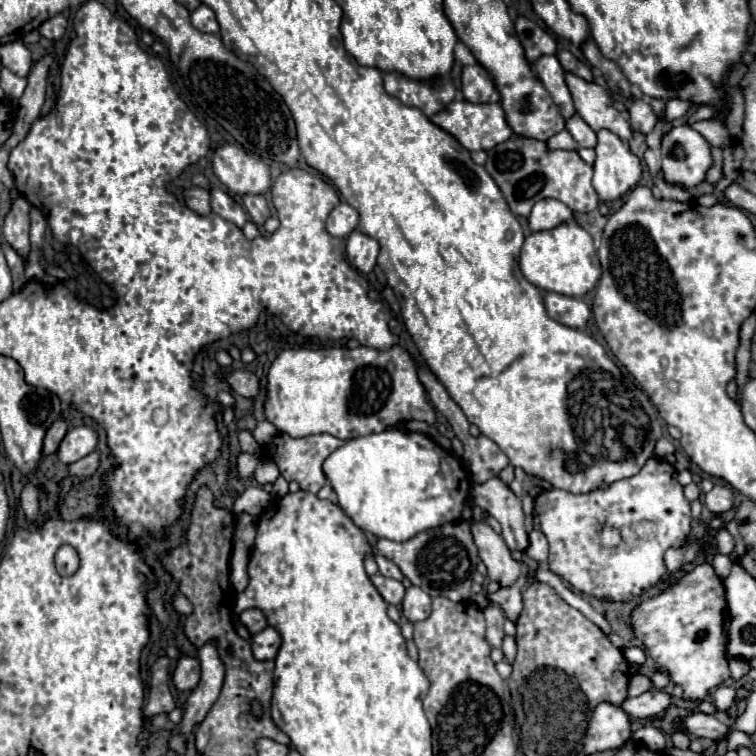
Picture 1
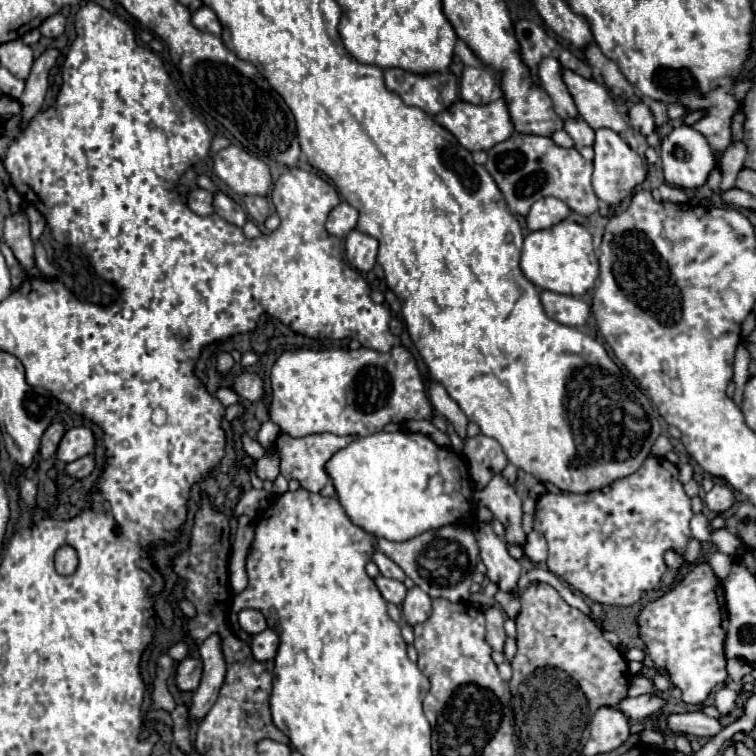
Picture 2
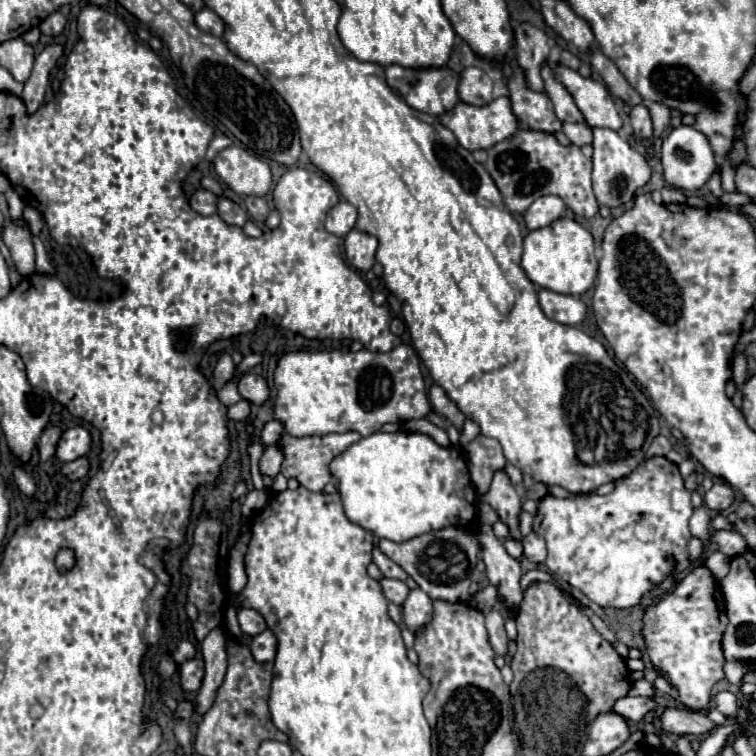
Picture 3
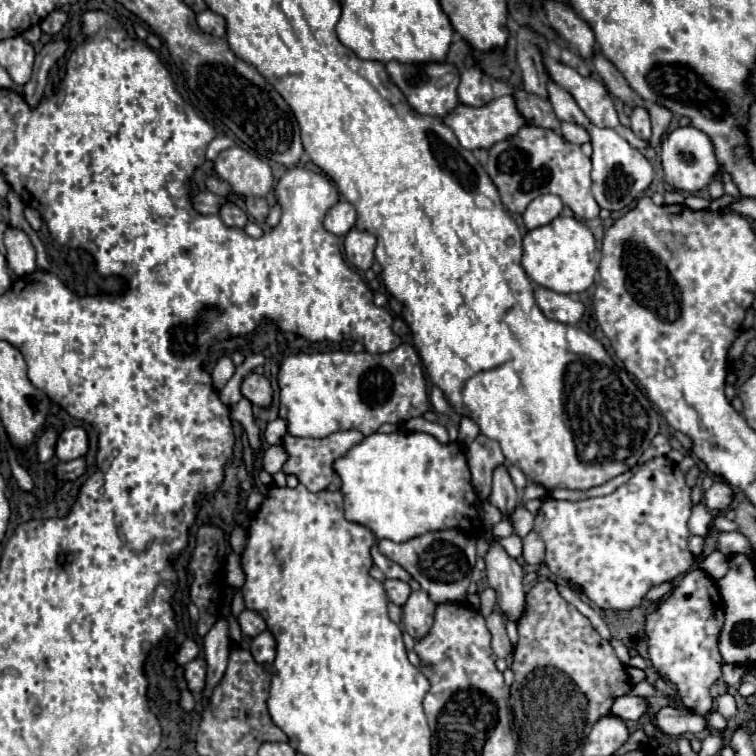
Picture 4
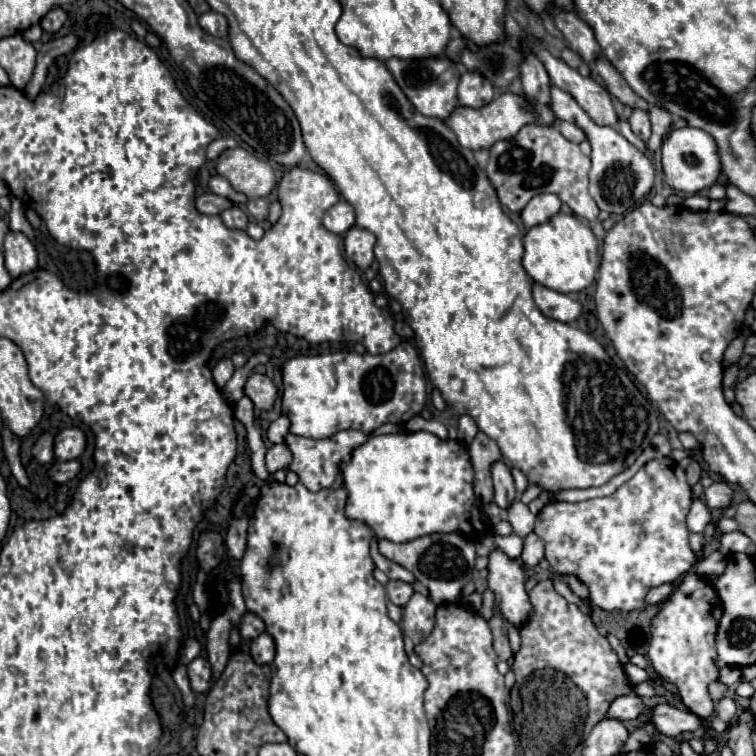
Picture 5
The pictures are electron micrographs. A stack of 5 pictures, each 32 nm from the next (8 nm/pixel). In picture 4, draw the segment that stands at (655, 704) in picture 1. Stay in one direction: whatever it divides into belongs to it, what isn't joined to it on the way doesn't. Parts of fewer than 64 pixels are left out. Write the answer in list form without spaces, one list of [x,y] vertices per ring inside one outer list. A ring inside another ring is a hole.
[[[626,694],[626,696],[620,696],[614,700],[610,714],[616,718],[622,718],[622,720],[638,720],[646,712],[646,708],[648,708],[648,704],[644,698]]]

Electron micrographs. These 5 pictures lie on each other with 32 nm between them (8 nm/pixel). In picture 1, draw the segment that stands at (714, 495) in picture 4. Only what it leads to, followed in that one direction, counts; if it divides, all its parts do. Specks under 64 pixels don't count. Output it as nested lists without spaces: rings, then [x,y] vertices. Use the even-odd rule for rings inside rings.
[[[714,486],[706,498],[704,498],[704,504],[708,506],[708,510],[712,510],[714,514],[724,514],[732,508],[734,504],[734,492],[730,486]]]

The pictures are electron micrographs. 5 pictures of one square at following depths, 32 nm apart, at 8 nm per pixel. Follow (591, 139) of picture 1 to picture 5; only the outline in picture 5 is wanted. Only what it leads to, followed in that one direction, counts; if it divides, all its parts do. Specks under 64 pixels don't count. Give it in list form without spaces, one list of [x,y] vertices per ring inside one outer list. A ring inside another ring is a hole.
[[[560,122],[560,132],[562,132],[564,138],[568,138],[568,140],[572,140],[576,144],[582,142],[582,140],[586,140],[584,132],[576,124],[572,124],[572,122]]]

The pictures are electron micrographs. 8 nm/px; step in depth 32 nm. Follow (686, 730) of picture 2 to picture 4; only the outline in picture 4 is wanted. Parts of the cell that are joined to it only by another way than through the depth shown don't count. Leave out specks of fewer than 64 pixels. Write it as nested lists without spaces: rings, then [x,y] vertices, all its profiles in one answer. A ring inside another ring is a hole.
[[[664,706],[658,710],[656,714],[656,726],[668,734],[668,736],[682,736],[686,732],[700,732],[708,726],[704,716],[694,714],[688,708],[672,708],[672,706]]]

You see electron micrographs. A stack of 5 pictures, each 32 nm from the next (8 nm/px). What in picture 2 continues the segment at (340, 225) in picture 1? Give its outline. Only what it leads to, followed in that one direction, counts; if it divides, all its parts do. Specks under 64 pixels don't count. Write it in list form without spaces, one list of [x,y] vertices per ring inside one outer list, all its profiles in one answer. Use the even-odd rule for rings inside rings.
[[[340,202],[336,208],[332,208],[332,212],[328,214],[326,220],[326,230],[338,238],[344,238],[350,230],[356,228],[358,222],[358,212],[356,208],[352,208],[348,202]]]

